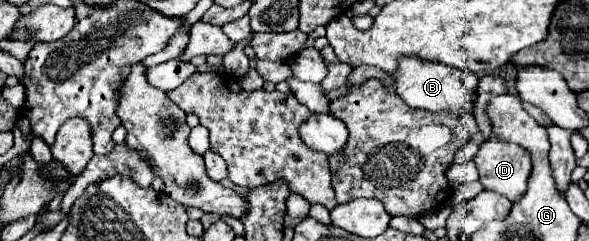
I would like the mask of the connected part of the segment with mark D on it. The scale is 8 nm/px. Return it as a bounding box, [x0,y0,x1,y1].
[475,135,533,203]

